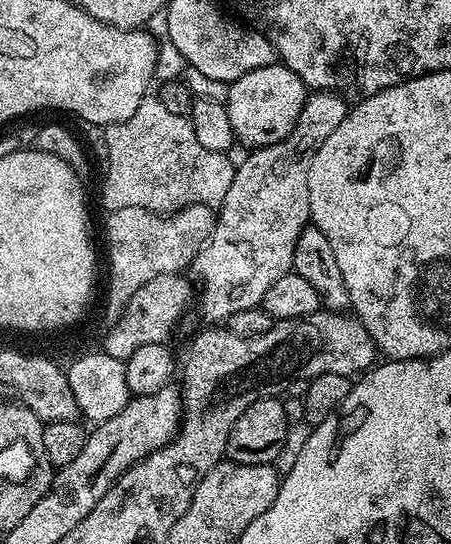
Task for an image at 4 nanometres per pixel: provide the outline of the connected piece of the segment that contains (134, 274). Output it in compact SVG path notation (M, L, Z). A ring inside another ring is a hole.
M188 205L169 213L129 207L111 211L105 217L106 243L110 246L110 284L106 287L106 311L110 317L117 317L128 305L136 289L160 274L185 272L193 264L194 258L214 232L216 211L204 205Z

